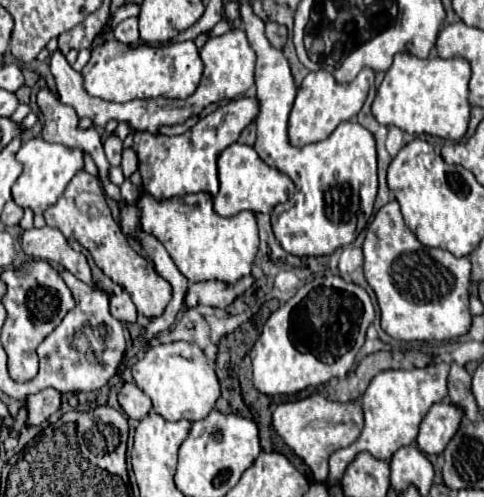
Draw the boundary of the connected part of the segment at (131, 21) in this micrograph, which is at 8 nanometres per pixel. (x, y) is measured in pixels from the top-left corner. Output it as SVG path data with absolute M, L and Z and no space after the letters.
M127 18L123 22L119 22L113 30L113 36L119 40L119 42L125 42L125 44L135 44L139 42L139 30L137 30L137 18Z

